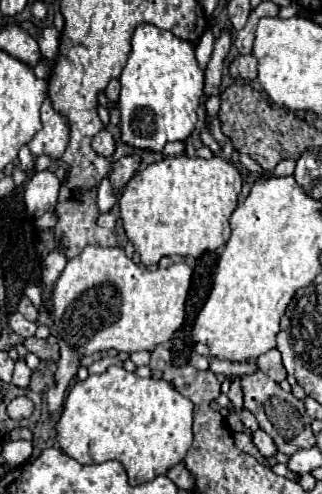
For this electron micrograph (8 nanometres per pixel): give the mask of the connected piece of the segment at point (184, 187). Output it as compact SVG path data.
M188 155L180 157L164 157L158 163L148 165L138 171L120 195L120 219L126 231L126 237L134 243L136 251L144 265L156 265L162 257L182 255L182 257L200 257L208 251L216 251L230 239L230 215L238 205L238 195L242 191L242 177L238 169L222 159L194 159Z

